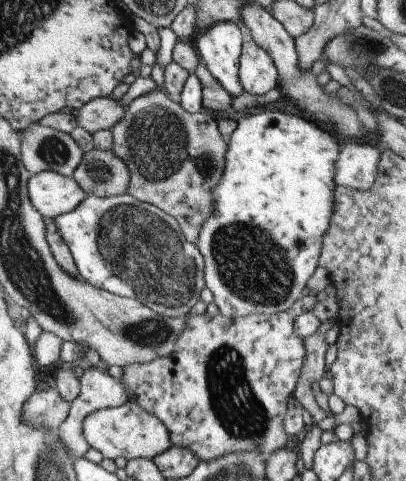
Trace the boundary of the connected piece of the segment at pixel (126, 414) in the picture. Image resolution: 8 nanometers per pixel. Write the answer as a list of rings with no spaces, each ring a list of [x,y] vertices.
[[[127,402],[115,408],[101,408],[84,417],[82,421],[84,440],[101,453],[103,458],[124,457],[153,459],[171,446],[168,431],[163,422],[144,411],[139,405]]]

